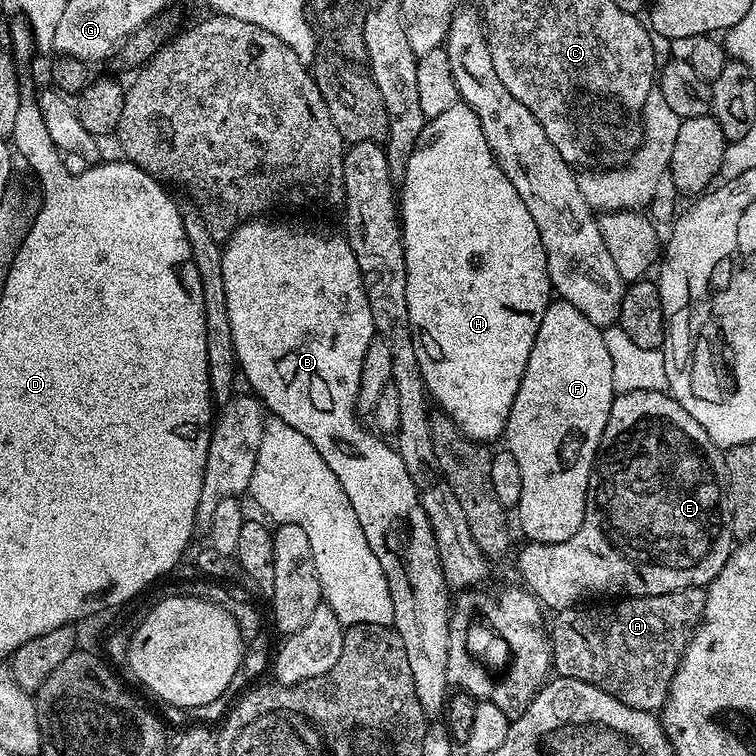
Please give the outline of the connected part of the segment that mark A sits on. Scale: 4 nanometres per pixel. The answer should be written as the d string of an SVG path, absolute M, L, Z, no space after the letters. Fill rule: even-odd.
M683 588L680 592L671 592L670 594L658 594L657 596L629 596L627 598L617 599L615 602L604 602L601 608L588 608L592 606L577 606L575 608L564 608L561 612L555 613L550 620L550 639L552 641L552 663L556 676L569 676L578 678L587 684L598 686L606 690L618 702L630 706L634 710L655 713L662 708L664 701L668 699L668 687L672 684L672 679L676 673L676 667L680 665L680 657L684 655L684 649L688 646L688 641L692 639L692 634L696 630L704 615L704 588Z

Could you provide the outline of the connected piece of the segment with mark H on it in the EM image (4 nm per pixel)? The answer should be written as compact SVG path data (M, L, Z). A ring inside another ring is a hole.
M458 102L450 106L450 110L442 110L442 114L431 117L425 123L420 143L410 154L410 162L398 188L398 211L404 233L406 306L410 310L414 350L418 354L418 366L422 370L424 387L428 389L428 395L434 401L435 407L445 412L472 440L493 442L492 440L501 439L510 418L510 410L514 406L514 398L518 394L518 386L522 382L522 374L526 370L526 362L530 358L530 350L534 350L538 326L542 326L542 314L546 314L554 289L548 277L546 250L542 246L541 236L538 235L538 226L534 226L534 218L530 218L526 202L522 202L518 190L514 190L514 182L506 178L500 163L496 161L496 155L486 142L480 119L469 104Z

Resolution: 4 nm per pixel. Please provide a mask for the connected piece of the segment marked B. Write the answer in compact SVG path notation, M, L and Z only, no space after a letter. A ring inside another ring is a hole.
M249 218L237 226L229 235L222 248L222 281L225 287L226 308L229 311L230 334L233 335L233 350L236 352L236 363L242 376L248 379L253 393L260 404L271 415L282 418L298 434L306 434L310 442L322 454L326 466L334 470L334 478L346 490L346 498L350 498L350 506L354 506L354 514L358 514L358 526L362 526L362 534L366 534L366 542L370 542L370 550L374 550L374 558L378 558L378 566L382 566L382 574L386 574L386 582L390 586L390 598L394 602L394 618L391 627L395 628L398 638L402 638L402 646L406 646L406 662L410 662L410 678L414 678L414 694L418 694L418 702L422 706L425 717L432 718L445 711L450 699L450 589L444 581L442 566L438 558L438 546L434 542L434 534L430 530L430 522L426 518L426 510L420 505L420 495L416 493L410 474L406 474L406 466L397 454L395 447L387 439L381 438L375 431L367 427L360 428L356 421L358 409L356 399L362 378L362 362L366 358L366 350L372 337L377 335L374 318L370 318L370 302L366 298L364 276L360 273L358 258L354 258L354 250L350 246L347 235L343 231L331 232L328 228L311 228L308 224L287 224L284 220L264 220L265 218Z

